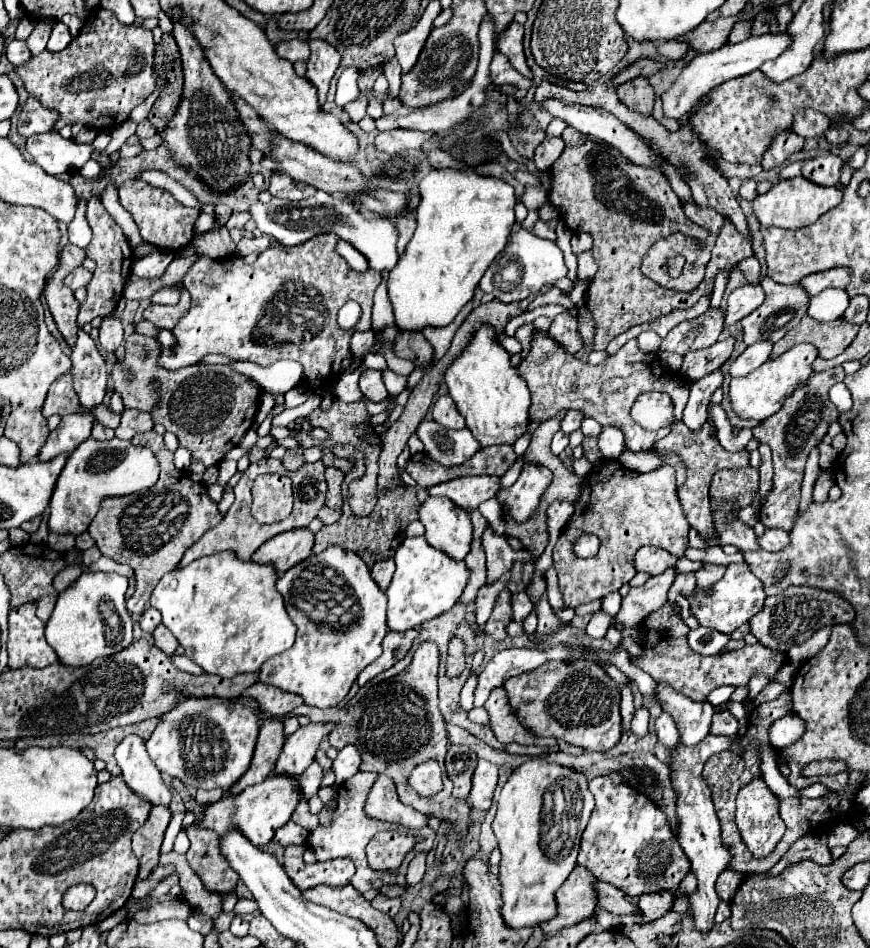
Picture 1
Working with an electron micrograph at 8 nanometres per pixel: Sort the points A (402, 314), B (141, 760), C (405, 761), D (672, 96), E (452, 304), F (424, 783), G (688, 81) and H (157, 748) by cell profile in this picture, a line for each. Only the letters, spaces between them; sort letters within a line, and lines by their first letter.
A E
B
C
D G
F
H

